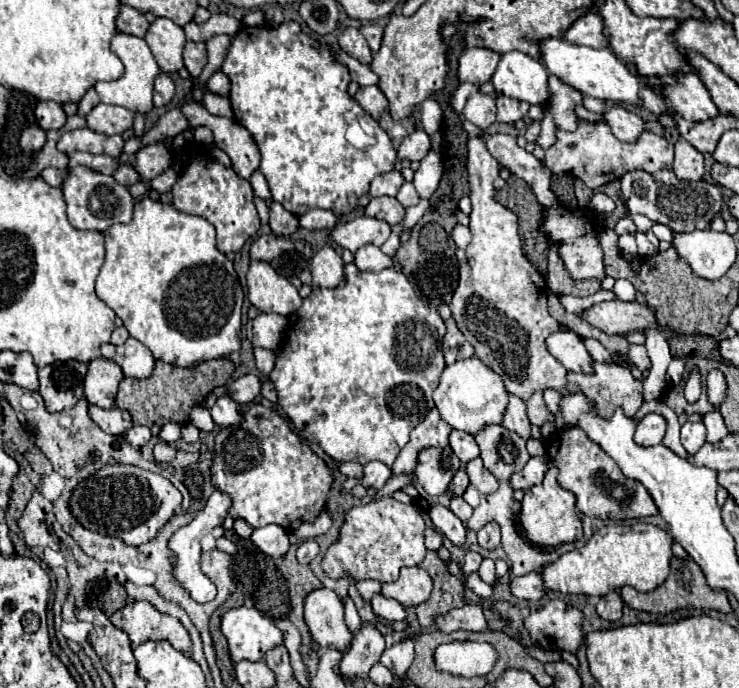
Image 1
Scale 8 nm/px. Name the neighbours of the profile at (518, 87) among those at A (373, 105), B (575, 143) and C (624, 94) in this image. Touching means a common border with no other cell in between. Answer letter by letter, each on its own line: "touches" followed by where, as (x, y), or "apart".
A: apart
B: apart
C: touches (543, 66)

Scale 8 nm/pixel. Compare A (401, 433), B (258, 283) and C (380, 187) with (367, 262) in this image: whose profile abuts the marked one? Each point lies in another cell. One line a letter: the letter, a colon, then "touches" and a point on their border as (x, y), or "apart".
A: touches (370, 270)
B: apart
C: apart

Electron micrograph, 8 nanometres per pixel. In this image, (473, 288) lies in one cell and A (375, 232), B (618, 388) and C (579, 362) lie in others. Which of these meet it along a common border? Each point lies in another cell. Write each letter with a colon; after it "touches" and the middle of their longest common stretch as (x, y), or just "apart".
A: apart
B: touches (565, 381)
C: touches (551, 353)

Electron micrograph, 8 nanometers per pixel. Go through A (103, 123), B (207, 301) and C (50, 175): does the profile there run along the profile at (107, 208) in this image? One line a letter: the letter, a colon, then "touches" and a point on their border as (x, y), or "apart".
A: apart
B: touches (123, 222)
C: touches (63, 180)

